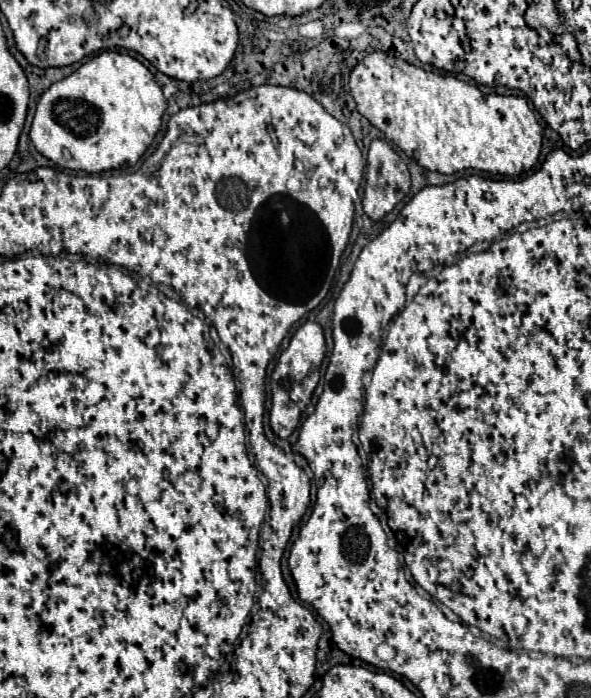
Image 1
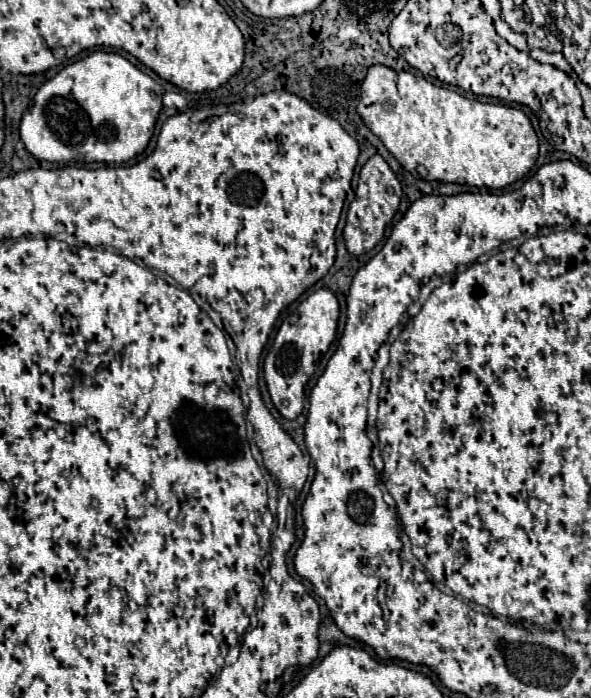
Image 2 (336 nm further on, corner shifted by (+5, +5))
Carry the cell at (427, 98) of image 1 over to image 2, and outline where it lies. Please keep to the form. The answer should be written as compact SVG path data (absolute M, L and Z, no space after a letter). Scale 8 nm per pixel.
M384 65L368 69L362 83L358 115L406 171L416 175L416 167L424 165L430 171L430 181L504 189L522 179L538 159L538 137L530 125L530 119L520 109L468 99L456 91L438 87L424 77L416 77L406 71L398 73Z

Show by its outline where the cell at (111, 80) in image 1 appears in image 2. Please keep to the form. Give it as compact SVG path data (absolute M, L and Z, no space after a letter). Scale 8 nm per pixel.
M94 51L80 61L64 67L54 79L46 81L34 95L34 103L20 121L20 139L40 161L84 161L84 163L124 163L140 155L154 135L154 125L162 109L162 87L118 53Z

